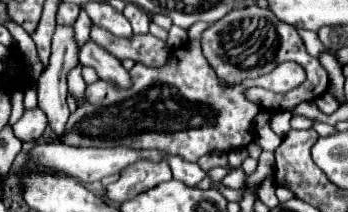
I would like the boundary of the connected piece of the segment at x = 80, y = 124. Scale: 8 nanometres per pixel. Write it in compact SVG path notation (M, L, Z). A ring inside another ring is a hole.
M189 42L183 48L177 48L171 52L169 62L163 68L149 68L143 64L135 64L131 68L131 90L119 90L111 82L95 82L89 84L85 90L83 102L71 112L67 120L67 128L63 132L63 138L59 142L71 144L71 146L127 146L137 150L161 150L169 156L179 156L187 162L197 162L203 154L209 154L213 150L229 152L237 148L245 148L253 140L253 118L257 116L257 104L249 102L243 96L243 90L249 86L261 86L271 92L289 92L305 82L305 72L297 62L283 62L273 72L259 76L259 78L247 78L241 86L229 86L221 88L214 69L207 64L205 56L201 54L199 42Z

